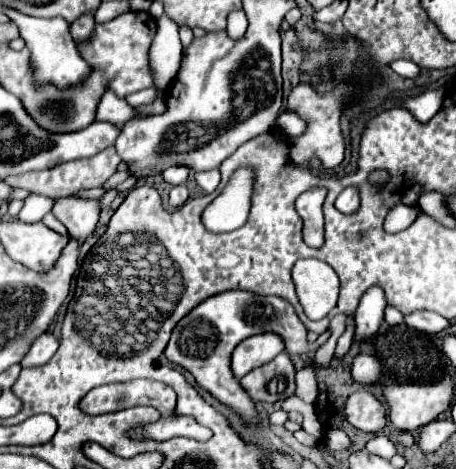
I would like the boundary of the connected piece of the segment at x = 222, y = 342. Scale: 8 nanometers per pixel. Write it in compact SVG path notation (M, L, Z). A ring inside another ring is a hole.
M228 290L214 294L202 300L196 308L192 308L186 314L186 318L180 320L172 330L172 338L164 354L170 362L186 368L204 390L216 396L222 404L228 404L232 410L236 410L242 418L246 418L248 424L256 424L258 412L254 408L252 398L240 388L236 376L232 374L230 358L232 358L232 350L244 338L250 338L260 332L280 334L284 338L286 352L290 354L308 352L306 328L288 302L284 302L278 296L258 296L246 290Z

